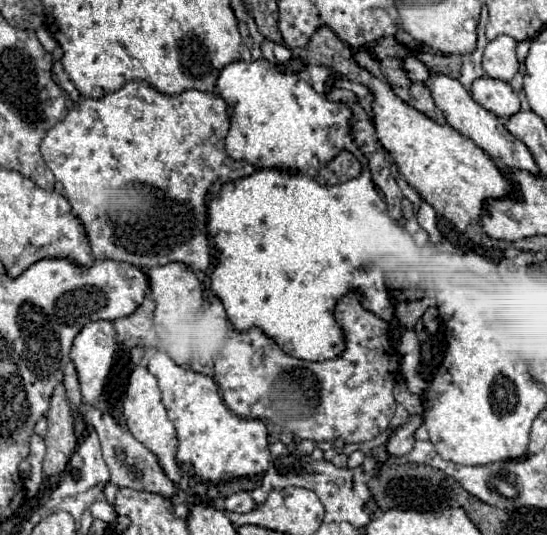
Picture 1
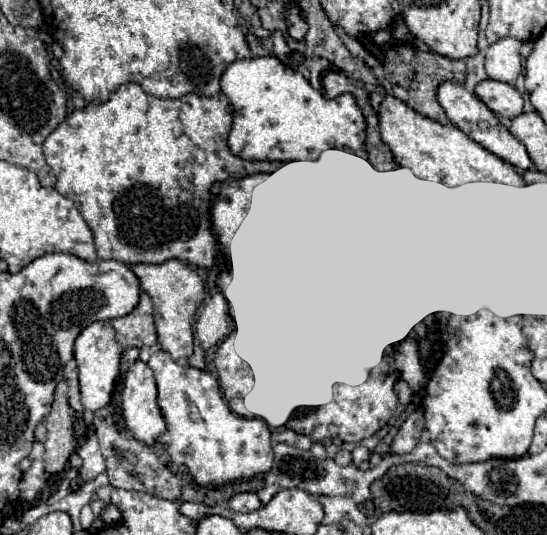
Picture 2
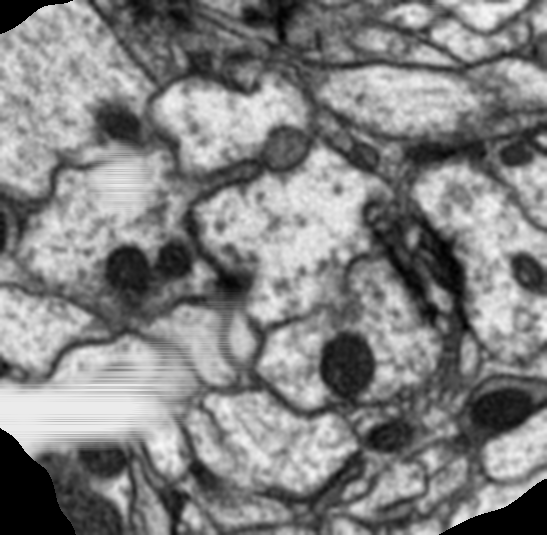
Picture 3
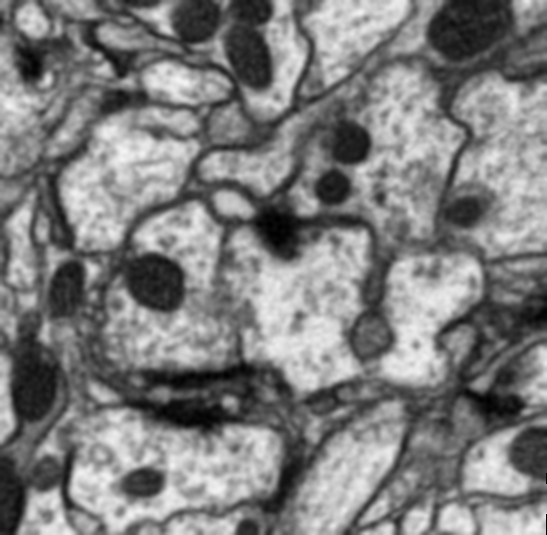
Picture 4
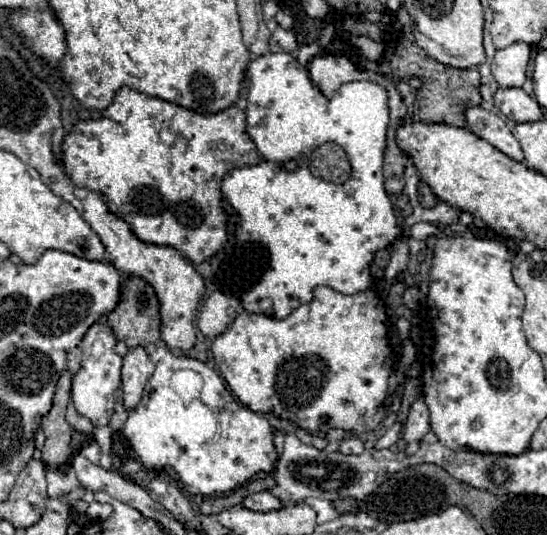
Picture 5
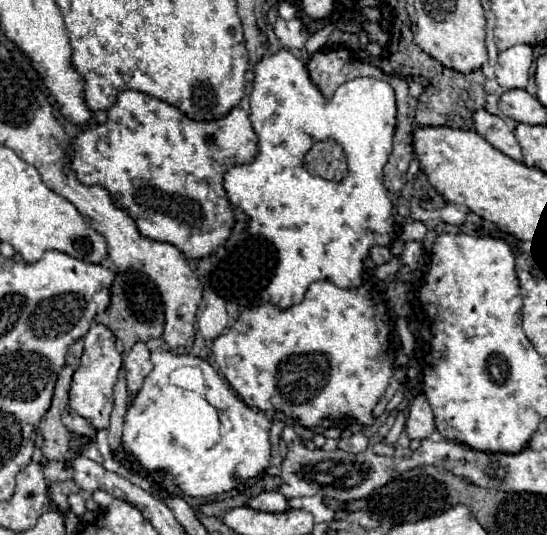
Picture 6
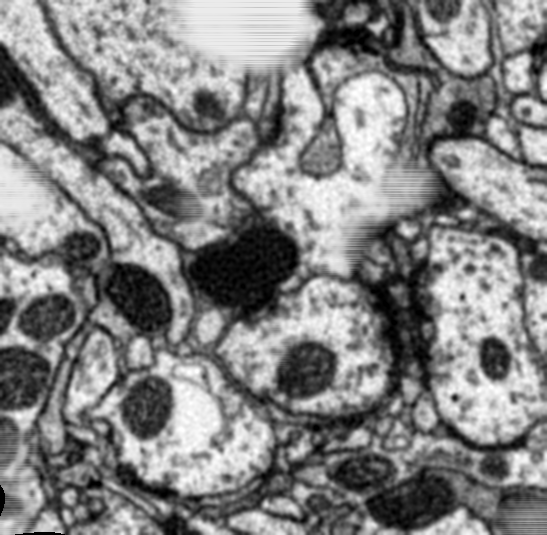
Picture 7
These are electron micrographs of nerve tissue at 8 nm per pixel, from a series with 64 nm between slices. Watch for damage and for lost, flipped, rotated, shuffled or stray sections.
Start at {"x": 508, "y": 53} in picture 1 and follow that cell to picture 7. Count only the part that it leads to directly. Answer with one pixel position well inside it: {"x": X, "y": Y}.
{"x": 517, "y": 69}

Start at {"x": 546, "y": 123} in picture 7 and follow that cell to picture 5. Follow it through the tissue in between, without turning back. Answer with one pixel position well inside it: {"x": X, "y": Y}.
{"x": 514, "y": 102}

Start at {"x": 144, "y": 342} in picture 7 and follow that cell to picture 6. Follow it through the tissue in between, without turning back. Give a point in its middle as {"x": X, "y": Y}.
{"x": 137, "y": 363}

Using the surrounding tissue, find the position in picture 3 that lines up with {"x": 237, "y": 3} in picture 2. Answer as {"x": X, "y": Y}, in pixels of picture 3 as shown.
{"x": 126, "y": 45}

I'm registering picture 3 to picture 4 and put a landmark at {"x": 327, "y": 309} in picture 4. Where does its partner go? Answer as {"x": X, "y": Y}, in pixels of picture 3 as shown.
{"x": 282, "y": 201}

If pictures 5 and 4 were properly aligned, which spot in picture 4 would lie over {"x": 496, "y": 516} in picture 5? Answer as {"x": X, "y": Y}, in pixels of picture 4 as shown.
{"x": 6, "y": 467}

